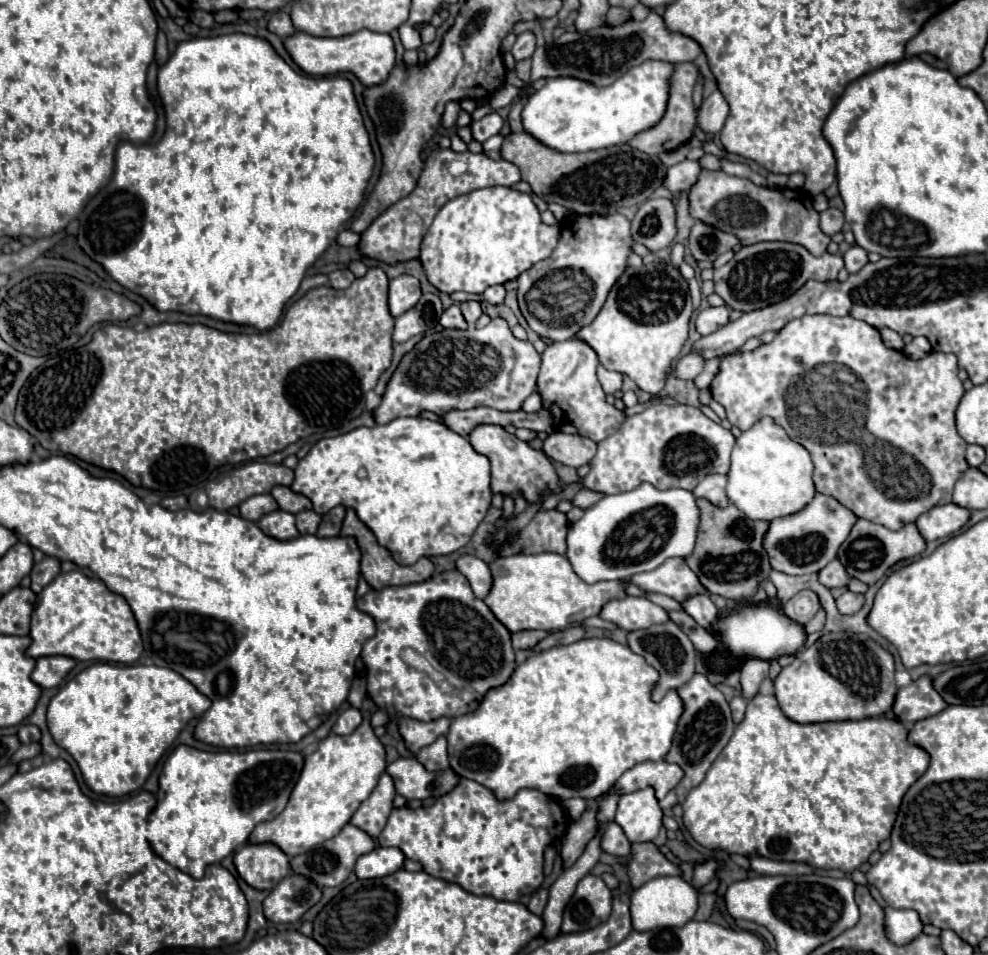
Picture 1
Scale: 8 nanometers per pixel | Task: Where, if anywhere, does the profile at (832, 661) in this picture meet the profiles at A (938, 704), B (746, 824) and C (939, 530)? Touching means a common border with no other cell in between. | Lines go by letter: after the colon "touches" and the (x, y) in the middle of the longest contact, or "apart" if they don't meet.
A: touches (894, 700)
B: touches (819, 721)
C: apart

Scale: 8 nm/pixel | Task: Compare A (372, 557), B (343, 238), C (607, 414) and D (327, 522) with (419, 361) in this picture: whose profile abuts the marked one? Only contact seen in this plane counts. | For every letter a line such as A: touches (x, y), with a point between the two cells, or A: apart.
A: apart
B: apart
C: touches (538, 372)
D: apart

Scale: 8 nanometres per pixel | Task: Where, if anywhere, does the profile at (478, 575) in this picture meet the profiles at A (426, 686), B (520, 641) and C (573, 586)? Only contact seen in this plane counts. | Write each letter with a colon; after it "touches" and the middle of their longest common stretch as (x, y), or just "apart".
A: touches (469, 584)
B: apart
C: touches (492, 582)

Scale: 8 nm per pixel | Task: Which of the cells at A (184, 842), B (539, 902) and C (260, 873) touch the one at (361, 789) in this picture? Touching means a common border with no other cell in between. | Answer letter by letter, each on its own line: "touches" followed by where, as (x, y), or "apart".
A: touches (285, 804)
B: apart
C: touches (275, 845)

